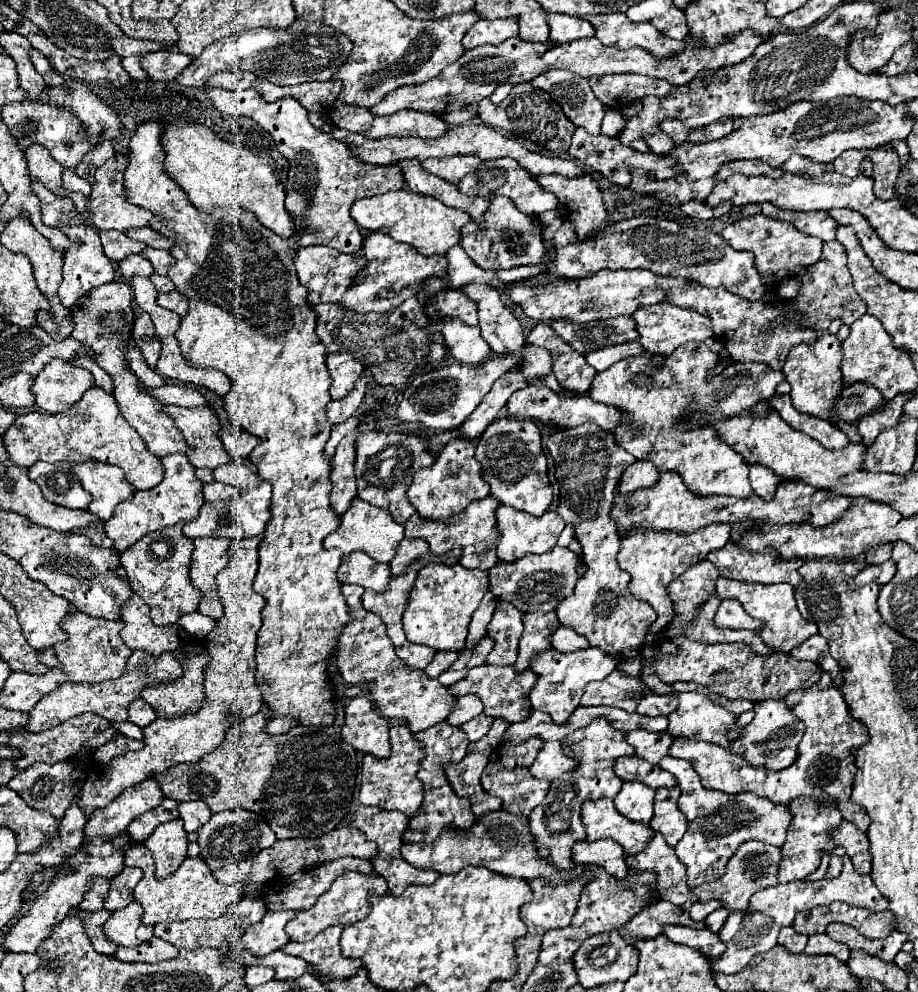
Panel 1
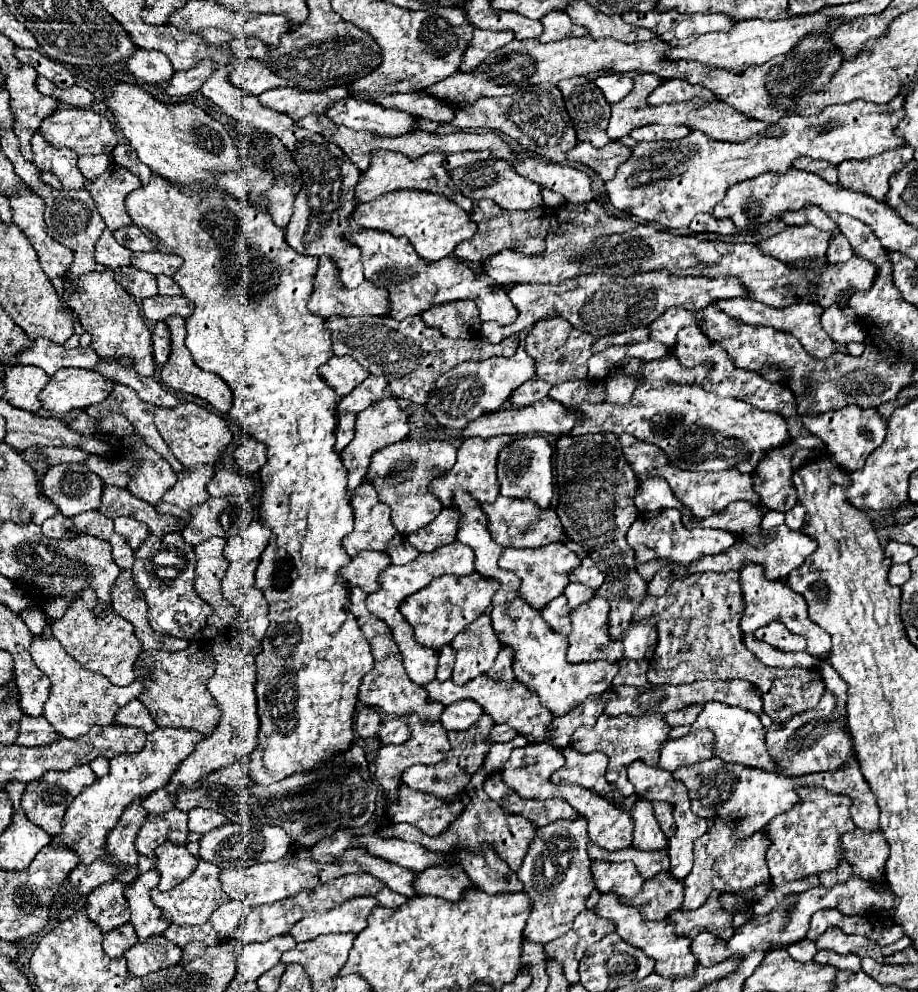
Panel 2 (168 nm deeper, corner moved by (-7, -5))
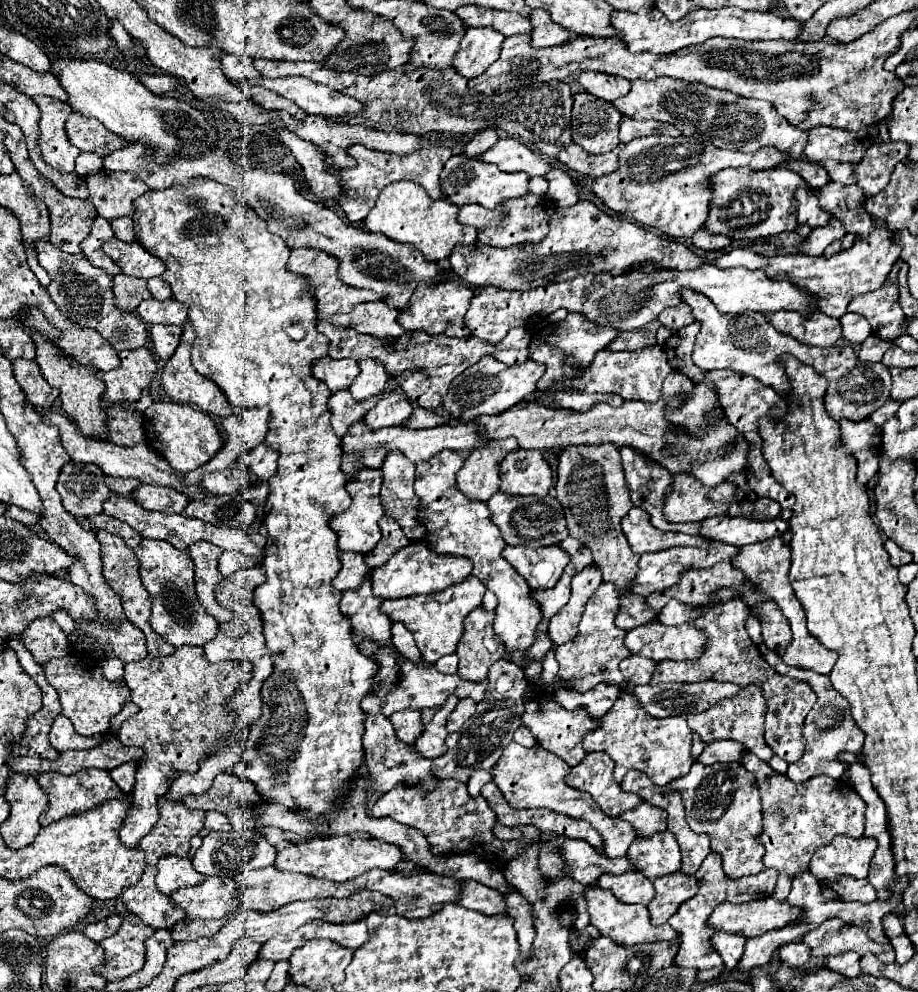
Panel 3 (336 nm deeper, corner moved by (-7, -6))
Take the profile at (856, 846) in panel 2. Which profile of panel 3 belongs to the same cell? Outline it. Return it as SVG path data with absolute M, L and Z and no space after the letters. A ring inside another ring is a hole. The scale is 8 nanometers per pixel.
M837 836L831 844L817 848L809 870L819 880L835 880L837 876L867 878L877 842L873 838Z

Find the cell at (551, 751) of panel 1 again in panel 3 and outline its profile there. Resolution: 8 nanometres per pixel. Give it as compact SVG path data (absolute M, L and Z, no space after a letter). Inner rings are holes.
M589 752L581 764L577 764L567 776L571 788L589 792L597 806L607 816L619 816L627 808L641 804L637 796L621 792L619 784L613 778L613 760L603 752Z

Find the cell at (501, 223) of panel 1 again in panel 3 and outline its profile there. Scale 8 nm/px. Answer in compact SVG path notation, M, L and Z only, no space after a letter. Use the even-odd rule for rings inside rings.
M527 192L523 198L507 200L493 210L481 208L479 204L469 204L459 210L459 222L475 226L479 242L487 246L507 248L507 246L525 244L525 242L541 242L549 232L549 218L553 212L555 212L555 202L551 198L533 196L531 192Z

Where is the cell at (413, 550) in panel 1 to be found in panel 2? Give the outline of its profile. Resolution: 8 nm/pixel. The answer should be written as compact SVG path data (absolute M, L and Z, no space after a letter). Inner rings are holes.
M397 535L397 539L393 539L393 543L389 543L387 553L389 553L393 565L405 565L419 555L419 551L407 541L405 535Z

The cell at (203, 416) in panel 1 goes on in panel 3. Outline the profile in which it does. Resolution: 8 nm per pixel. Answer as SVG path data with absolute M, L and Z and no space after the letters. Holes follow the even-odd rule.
M153 402L143 414L143 430L147 444L183 474L207 464L223 446L223 438L215 422L205 412L199 412L187 404Z

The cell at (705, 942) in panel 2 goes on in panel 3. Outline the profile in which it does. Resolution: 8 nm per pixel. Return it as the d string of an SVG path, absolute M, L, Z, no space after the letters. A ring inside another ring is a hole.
M717 932L713 936L713 946L721 954L721 958L725 960L725 966L729 972L735 970L735 966L739 964L741 956L743 956L745 942L747 942L747 938L741 936L739 932Z

